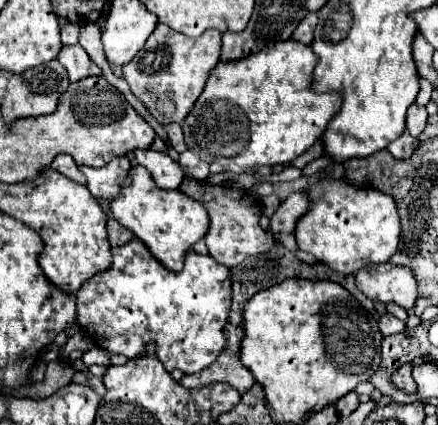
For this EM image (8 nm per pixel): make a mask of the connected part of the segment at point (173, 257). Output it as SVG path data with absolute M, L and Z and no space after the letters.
M141 165L129 169L129 177L121 183L121 193L109 203L111 215L131 229L135 237L139 237L147 249L153 253L153 257L163 263L169 271L179 271L183 267L185 251L191 249L191 245L205 237L209 229L209 217L203 207L203 203L183 195L181 191L173 189L161 189L149 175L149 171Z

